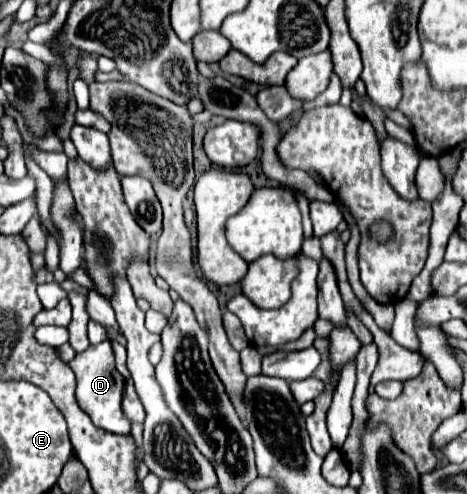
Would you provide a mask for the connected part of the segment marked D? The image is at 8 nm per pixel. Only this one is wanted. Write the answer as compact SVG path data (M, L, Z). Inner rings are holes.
M107 339L104 343L88 347L84 353L78 353L70 363L70 367L76 373L76 381L78 381L76 399L80 407L90 415L92 423L116 435L129 434L130 422L126 421L126 417L122 415L122 393L126 380L116 370L111 341Z

